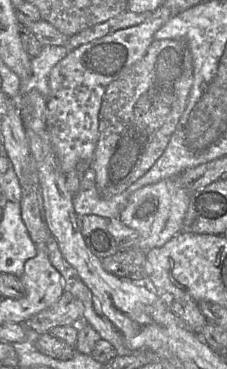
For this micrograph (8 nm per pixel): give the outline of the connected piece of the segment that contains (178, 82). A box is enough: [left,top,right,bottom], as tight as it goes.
[90,40,193,198]

